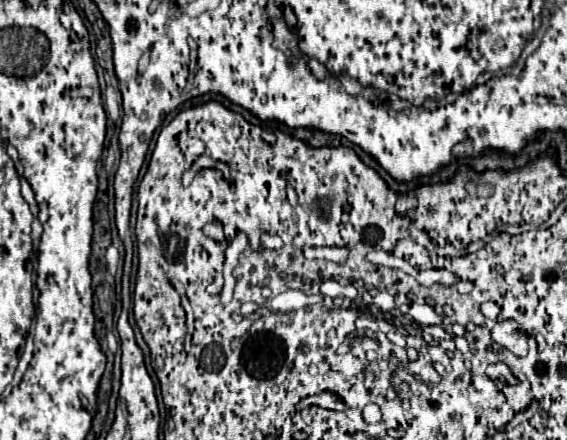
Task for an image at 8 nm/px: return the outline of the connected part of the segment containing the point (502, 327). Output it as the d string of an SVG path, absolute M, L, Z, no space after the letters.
M508 319L505 322L499 323L491 330L491 338L504 348L511 350L510 337L512 328L517 329L517 322Z

